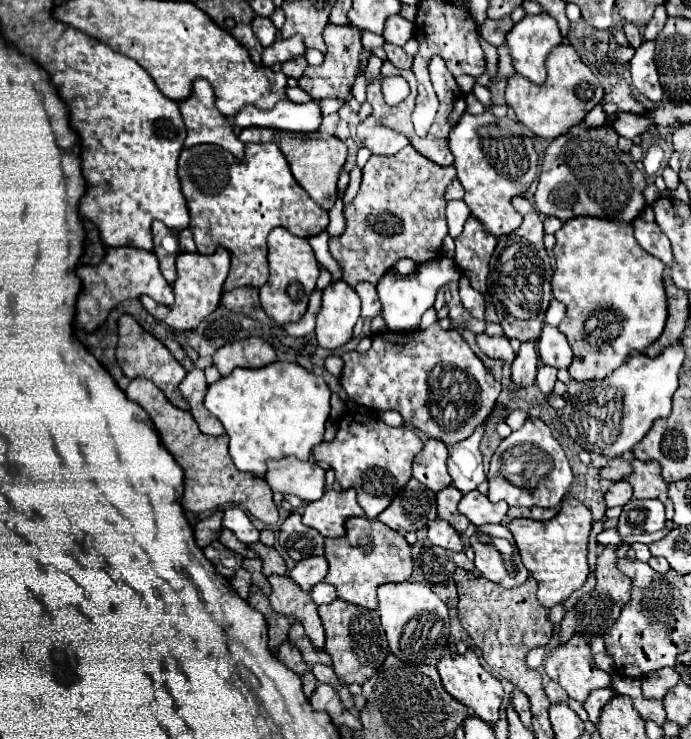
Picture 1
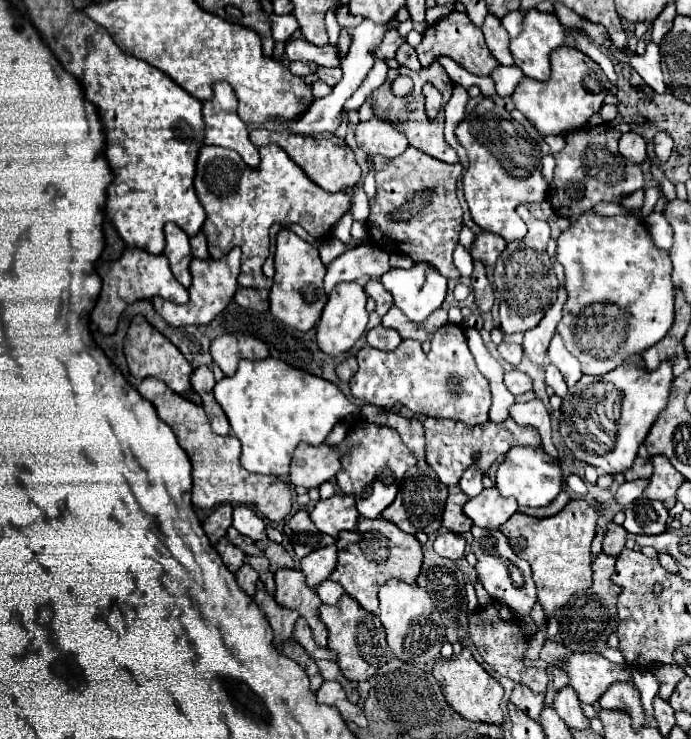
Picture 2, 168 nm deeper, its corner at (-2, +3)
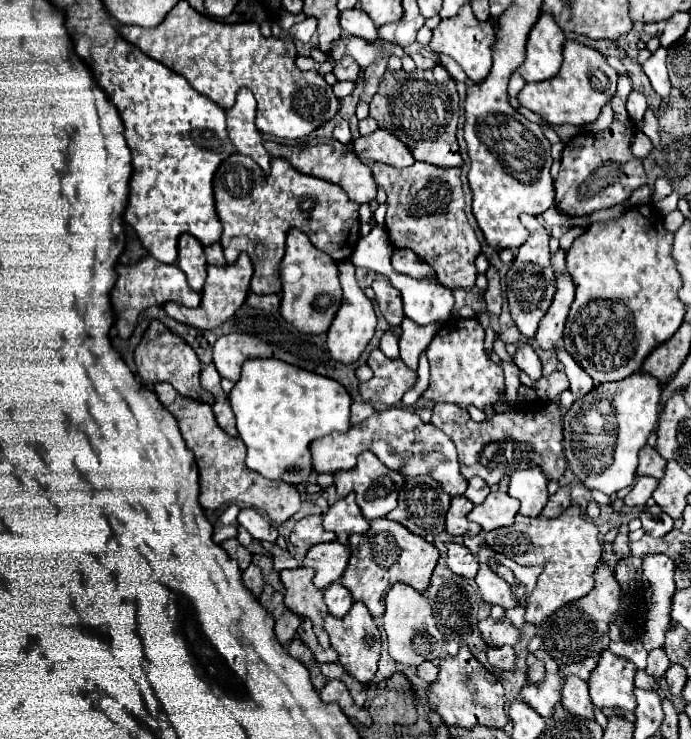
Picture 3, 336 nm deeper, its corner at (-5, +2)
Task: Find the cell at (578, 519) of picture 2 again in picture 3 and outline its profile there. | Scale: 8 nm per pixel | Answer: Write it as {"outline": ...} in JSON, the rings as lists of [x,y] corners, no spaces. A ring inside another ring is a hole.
{"outline":[[[569,506],[565,514],[547,520],[547,518],[527,518],[517,514],[515,522],[507,528],[497,528],[485,534],[485,544],[515,560],[521,566],[541,566],[543,572],[537,580],[537,586],[531,598],[525,604],[525,620],[531,624],[543,622],[557,608],[583,598],[593,588],[593,572],[601,562],[603,546],[599,540],[597,526],[581,516],[577,506]]]}

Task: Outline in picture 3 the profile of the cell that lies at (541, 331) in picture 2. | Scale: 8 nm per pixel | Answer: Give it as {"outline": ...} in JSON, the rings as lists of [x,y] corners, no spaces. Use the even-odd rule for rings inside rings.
{"outline":[[[559,248],[557,252],[551,254],[551,266],[555,270],[557,292],[555,292],[553,304],[549,306],[547,314],[541,318],[539,330],[535,334],[535,340],[539,342],[539,346],[543,350],[553,350],[557,346],[557,342],[561,340],[565,318],[567,318],[567,312],[569,312],[571,302],[575,298],[575,284],[573,284],[571,276],[567,274],[565,250],[563,248]]]}

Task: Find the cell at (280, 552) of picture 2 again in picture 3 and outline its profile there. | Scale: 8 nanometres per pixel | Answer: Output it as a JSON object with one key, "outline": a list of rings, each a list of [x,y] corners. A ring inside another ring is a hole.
{"outline":[[[277,544],[273,546],[273,550],[271,550],[271,554],[273,554],[273,562],[275,562],[275,568],[281,572],[283,568],[297,568],[299,566],[299,562],[287,552],[287,550],[281,550]]]}

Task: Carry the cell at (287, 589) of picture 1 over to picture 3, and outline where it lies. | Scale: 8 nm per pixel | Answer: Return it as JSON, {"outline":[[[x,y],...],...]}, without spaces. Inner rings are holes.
{"outline":[[[295,568],[281,570],[281,582],[285,586],[285,606],[301,618],[309,618],[313,622],[313,630],[323,648],[329,648],[329,636],[323,628],[323,618],[329,614],[323,602],[323,590],[313,586],[313,570]]]}

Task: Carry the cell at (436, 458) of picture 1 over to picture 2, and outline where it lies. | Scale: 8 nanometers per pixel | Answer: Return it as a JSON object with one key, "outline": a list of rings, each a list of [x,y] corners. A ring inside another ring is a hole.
{"outline":[[[428,417],[428,419],[424,419],[424,431],[426,431],[426,463],[438,475],[438,479],[448,487],[458,485],[458,481],[468,465],[476,463],[480,467],[480,471],[486,471],[498,457],[506,455],[510,447],[538,445],[538,441],[540,441],[540,435],[534,427],[520,427],[512,419],[508,419],[500,425],[486,421],[482,425],[470,427],[470,425],[464,425],[458,421],[450,421],[450,419]]]}

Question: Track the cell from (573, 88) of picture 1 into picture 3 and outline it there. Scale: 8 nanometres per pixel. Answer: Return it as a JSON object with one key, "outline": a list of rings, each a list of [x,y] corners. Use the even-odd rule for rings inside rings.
{"outline":[[[567,40],[563,46],[563,66],[561,66],[559,74],[545,82],[525,84],[525,88],[519,92],[517,100],[521,106],[543,116],[549,124],[585,126],[585,124],[595,122],[601,108],[605,104],[609,104],[609,100],[615,96],[617,78],[619,78],[619,74],[607,64],[607,60],[601,52],[597,52],[595,48],[591,48],[587,44]]]}

